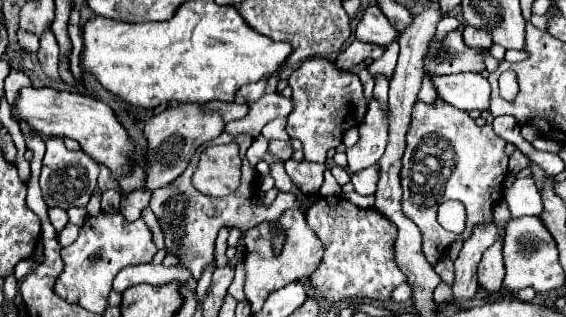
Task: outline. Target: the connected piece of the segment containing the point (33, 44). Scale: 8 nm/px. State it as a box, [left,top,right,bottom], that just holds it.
[18,31,38,53]

